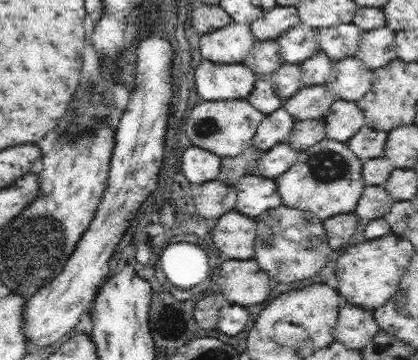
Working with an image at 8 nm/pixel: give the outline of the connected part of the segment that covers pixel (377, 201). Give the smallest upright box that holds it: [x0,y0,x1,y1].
[355,186,394,243]

